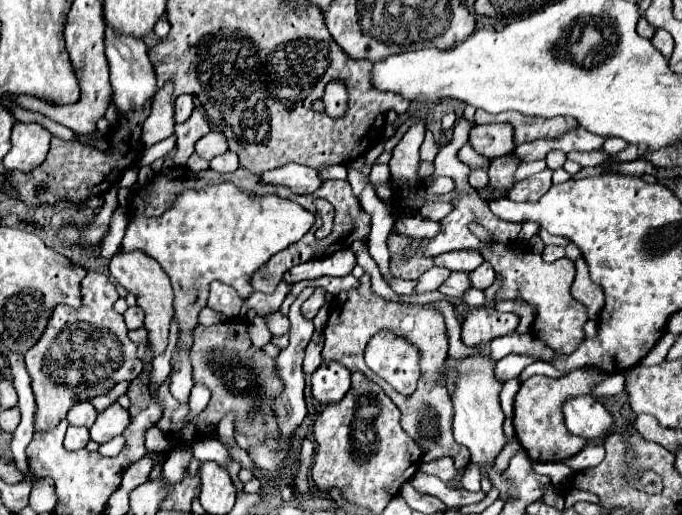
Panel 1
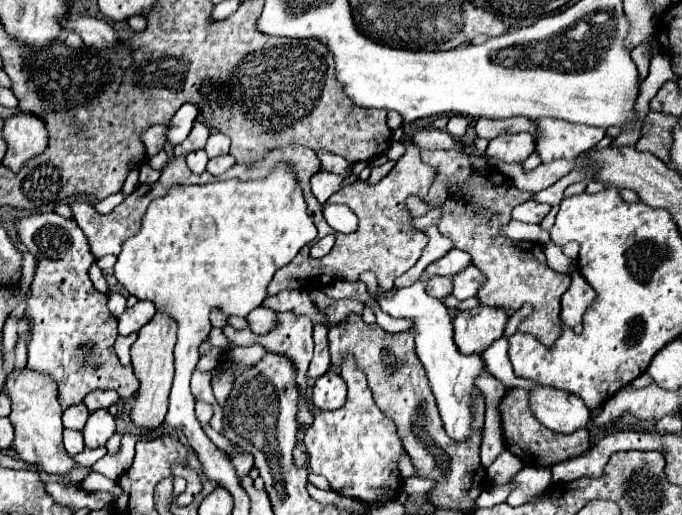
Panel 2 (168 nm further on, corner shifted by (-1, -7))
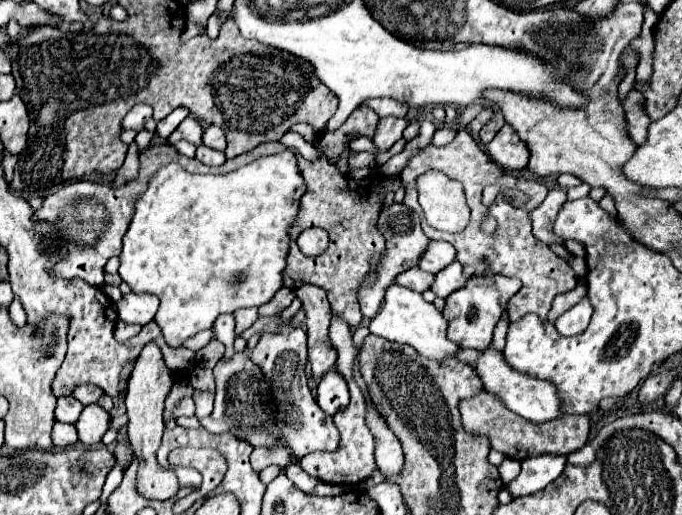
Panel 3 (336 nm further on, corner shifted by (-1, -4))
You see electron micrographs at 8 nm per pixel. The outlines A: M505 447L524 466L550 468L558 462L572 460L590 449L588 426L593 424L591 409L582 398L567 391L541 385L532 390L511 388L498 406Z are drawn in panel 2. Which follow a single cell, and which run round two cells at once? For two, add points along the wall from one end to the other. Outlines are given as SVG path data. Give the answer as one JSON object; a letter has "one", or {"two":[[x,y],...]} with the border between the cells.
{"A":{"two":[[530,391],[529,408],[542,424],[560,433],[587,429]]}}

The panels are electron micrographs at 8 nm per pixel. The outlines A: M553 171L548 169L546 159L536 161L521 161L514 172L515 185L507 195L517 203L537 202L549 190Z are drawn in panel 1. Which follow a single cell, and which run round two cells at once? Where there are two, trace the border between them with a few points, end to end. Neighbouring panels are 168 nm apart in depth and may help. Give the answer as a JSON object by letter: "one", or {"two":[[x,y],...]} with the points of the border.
{"A":{"two":[[547,168],[531,175],[515,183]]}}

